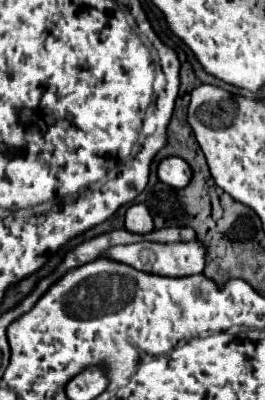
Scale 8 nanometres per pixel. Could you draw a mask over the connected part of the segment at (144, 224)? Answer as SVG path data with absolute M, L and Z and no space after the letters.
M131 205L125 213L125 229L133 233L149 233L153 231L153 221L145 205Z

